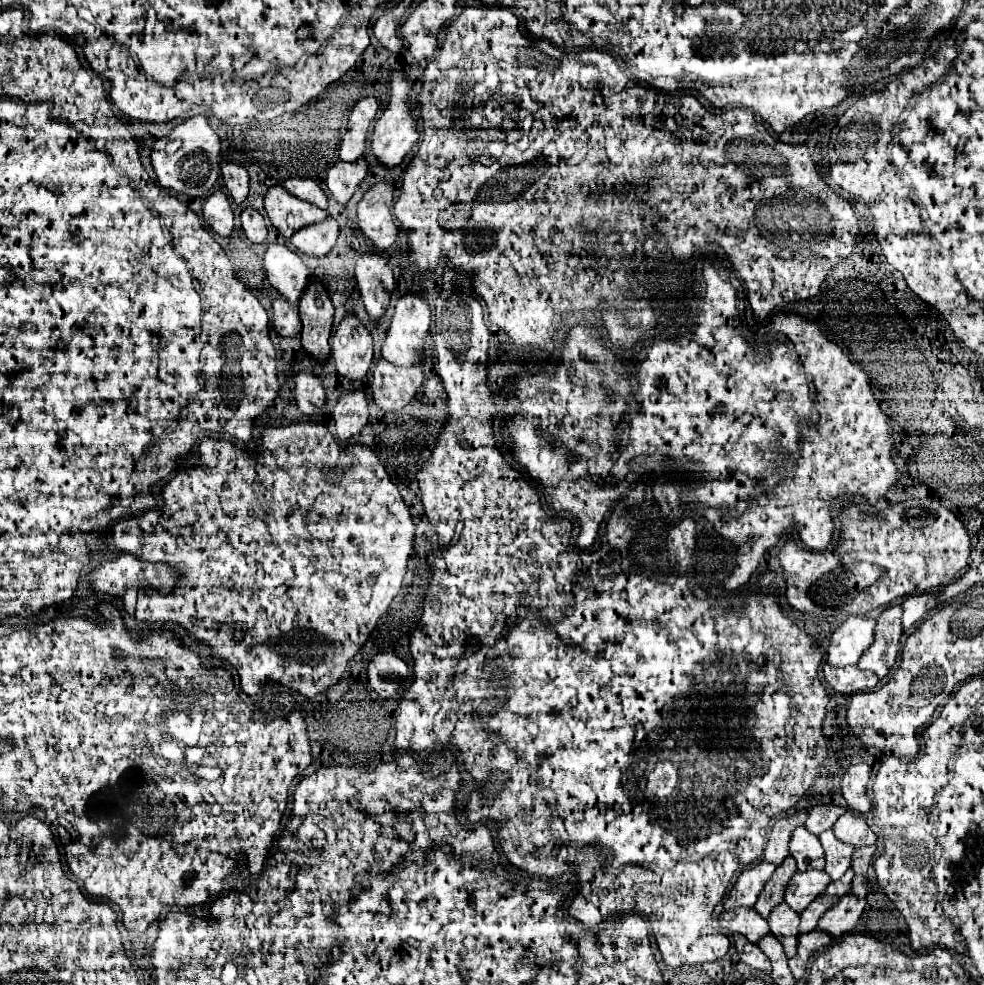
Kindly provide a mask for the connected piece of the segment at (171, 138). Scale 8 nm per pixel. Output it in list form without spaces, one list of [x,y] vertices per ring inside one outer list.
[[[195,116],[185,124],[177,126],[167,138],[159,140],[153,146],[151,164],[163,188],[187,194],[191,200],[195,200],[215,190],[219,178],[219,154],[221,154],[219,136],[211,130],[205,116]]]

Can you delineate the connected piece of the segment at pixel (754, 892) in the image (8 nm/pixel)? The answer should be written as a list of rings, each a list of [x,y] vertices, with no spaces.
[[[759,862],[753,868],[747,868],[745,872],[741,872],[741,876],[737,878],[735,886],[729,892],[729,898],[725,900],[725,908],[735,908],[735,906],[755,906],[765,882],[771,878],[771,874],[775,872],[775,864],[771,862]]]

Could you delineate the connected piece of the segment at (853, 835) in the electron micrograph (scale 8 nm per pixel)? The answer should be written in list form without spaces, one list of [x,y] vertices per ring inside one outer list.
[[[845,812],[833,826],[833,834],[847,844],[853,844],[855,848],[859,846],[869,846],[877,842],[877,834],[869,828],[865,818],[855,812]]]

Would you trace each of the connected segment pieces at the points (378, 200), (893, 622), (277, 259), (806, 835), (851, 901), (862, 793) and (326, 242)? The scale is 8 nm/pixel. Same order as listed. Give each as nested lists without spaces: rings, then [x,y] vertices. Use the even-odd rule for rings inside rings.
[[[375,184],[359,202],[359,228],[381,252],[387,252],[397,240],[399,228],[393,216],[393,186]]]
[[[901,604],[883,610],[883,614],[879,616],[879,622],[877,622],[875,642],[861,656],[859,668],[871,670],[871,672],[875,670],[875,674],[879,678],[885,678],[889,674],[889,670],[895,664],[897,654],[899,654],[899,640],[903,634],[901,616],[903,616]]]
[[[269,244],[265,250],[265,272],[269,284],[289,302],[297,304],[303,290],[309,286],[309,268],[303,264],[301,256],[283,246],[283,244]]]
[[[799,826],[793,832],[791,856],[797,860],[797,870],[799,872],[823,870],[825,868],[825,858],[823,858],[823,848],[821,848],[819,838],[803,826]]]
[[[845,894],[831,910],[827,910],[827,914],[823,914],[823,918],[819,920],[819,928],[829,932],[833,938],[839,938],[855,928],[865,906],[867,906],[865,898]]]
[[[855,764],[851,766],[841,782],[843,796],[849,804],[851,810],[855,812],[869,812],[871,810],[871,798],[867,794],[867,784],[869,784],[869,766],[867,764]]]
[[[333,218],[327,222],[319,222],[313,226],[305,226],[303,230],[291,236],[291,244],[295,250],[309,256],[327,256],[337,242],[339,226]]]

